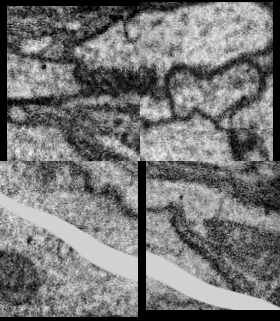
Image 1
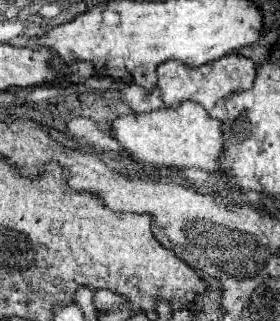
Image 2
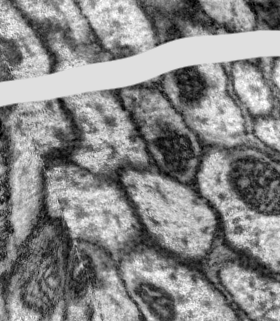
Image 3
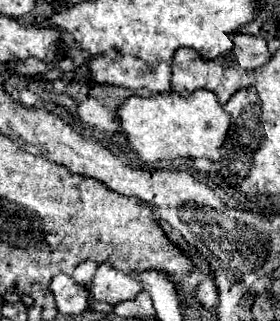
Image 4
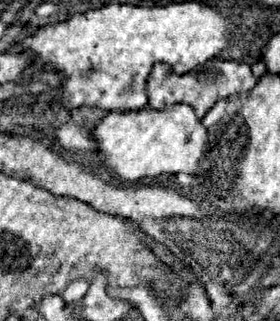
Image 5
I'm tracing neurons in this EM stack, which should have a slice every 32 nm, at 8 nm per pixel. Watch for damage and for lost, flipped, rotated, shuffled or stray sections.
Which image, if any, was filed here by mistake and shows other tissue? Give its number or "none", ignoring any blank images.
3

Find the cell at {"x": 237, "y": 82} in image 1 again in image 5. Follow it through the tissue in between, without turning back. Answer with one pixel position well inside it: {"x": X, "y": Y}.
{"x": 212, "y": 81}

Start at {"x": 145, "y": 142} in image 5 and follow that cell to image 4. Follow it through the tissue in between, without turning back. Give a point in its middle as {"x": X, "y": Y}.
{"x": 174, "y": 125}

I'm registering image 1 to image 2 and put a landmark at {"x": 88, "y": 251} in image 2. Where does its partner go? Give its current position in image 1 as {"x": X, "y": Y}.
{"x": 93, "y": 276}

